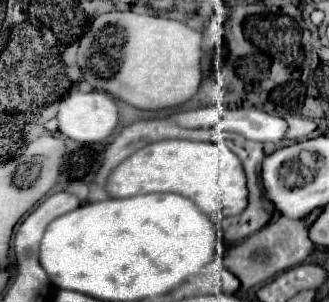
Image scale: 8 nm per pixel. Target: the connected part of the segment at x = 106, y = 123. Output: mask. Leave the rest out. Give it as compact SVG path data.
M70 92L64 100L60 100L60 110L58 110L58 122L60 122L60 132L76 142L82 144L102 144L106 142L114 130L118 128L120 114L118 114L118 104L112 94L108 92Z

